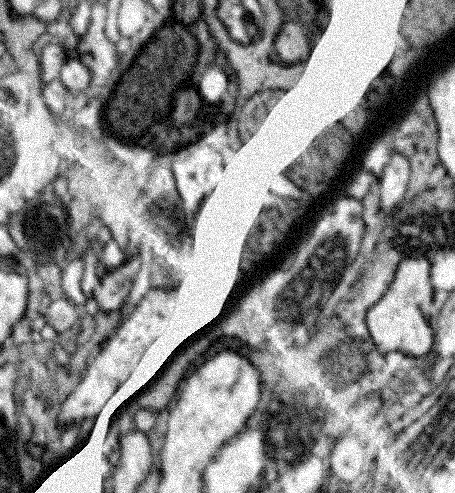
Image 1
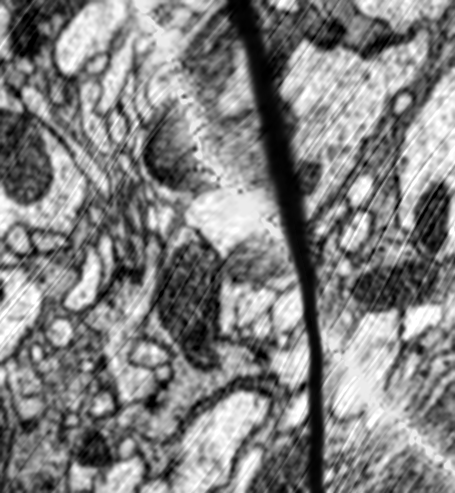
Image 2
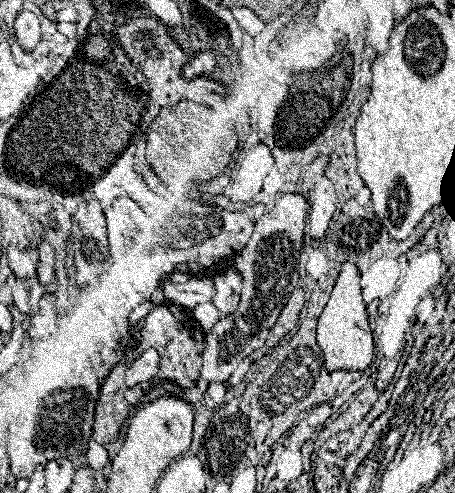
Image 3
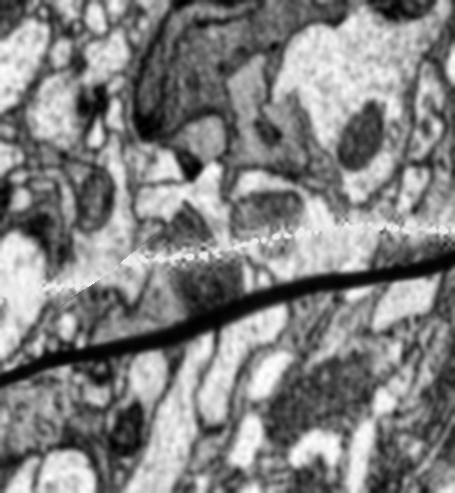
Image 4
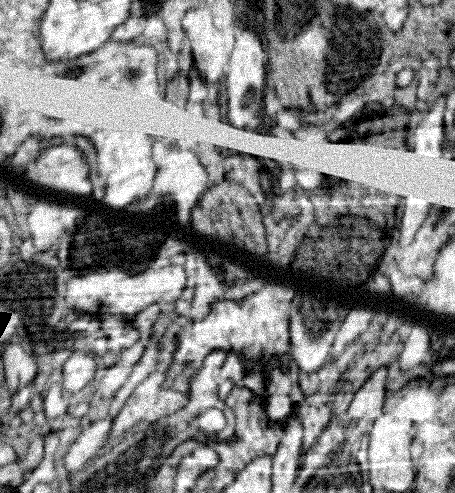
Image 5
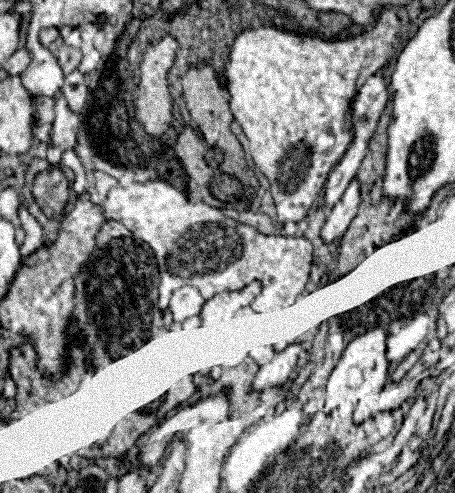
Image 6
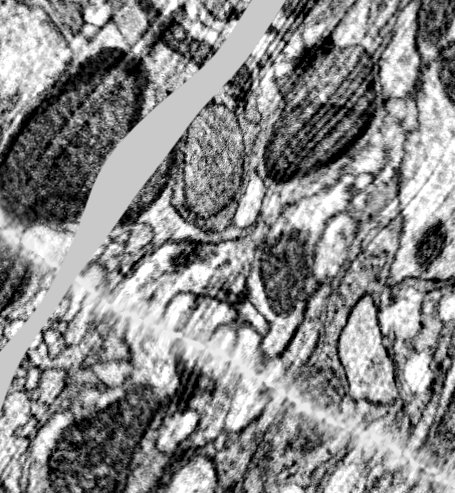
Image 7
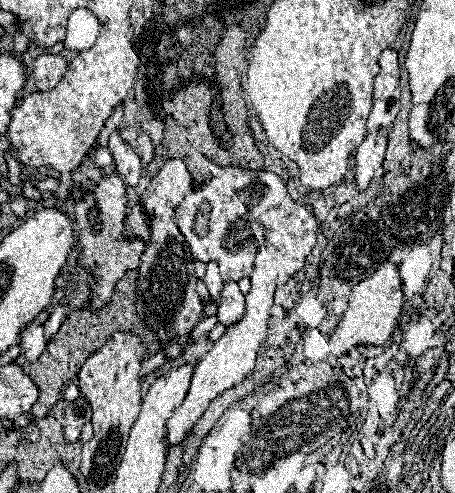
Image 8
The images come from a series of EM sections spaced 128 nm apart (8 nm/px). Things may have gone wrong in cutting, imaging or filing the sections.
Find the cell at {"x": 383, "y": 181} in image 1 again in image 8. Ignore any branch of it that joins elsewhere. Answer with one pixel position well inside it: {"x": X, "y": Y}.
{"x": 369, "y": 156}

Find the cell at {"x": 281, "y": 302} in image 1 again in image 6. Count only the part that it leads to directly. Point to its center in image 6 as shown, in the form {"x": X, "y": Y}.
{"x": 279, "y": 370}

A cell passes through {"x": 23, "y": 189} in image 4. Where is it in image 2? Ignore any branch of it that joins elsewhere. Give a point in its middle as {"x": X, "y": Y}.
{"x": 86, "y": 294}

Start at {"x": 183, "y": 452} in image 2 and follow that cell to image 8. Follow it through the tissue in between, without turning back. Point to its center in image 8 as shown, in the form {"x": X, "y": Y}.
{"x": 232, "y": 357}

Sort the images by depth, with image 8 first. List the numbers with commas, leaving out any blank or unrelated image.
8, 4, 6, 2, 1, 3, 7, 5

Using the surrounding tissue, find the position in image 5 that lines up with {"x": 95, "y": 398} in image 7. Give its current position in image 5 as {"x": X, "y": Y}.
{"x": 120, "y": 434}

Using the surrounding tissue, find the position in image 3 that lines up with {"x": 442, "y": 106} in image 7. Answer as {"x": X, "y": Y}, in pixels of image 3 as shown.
{"x": 405, "y": 92}

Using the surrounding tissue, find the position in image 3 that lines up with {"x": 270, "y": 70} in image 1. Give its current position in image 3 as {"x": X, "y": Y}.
{"x": 183, "y": 90}

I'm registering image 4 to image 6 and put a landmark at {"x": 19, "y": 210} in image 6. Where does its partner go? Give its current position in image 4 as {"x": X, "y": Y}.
{"x": 66, "y": 221}

